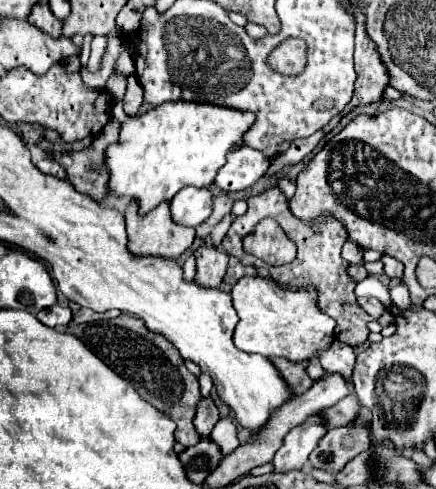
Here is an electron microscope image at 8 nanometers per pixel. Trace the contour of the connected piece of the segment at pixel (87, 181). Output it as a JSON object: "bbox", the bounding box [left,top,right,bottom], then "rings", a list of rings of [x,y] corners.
{"bbox":[54,118,120,200],"rings":[[[112,118],[88,148],[54,156],[66,168],[70,184],[94,200],[104,200],[108,196],[108,170],[104,168],[104,150],[118,140],[118,130],[120,122]]]}

